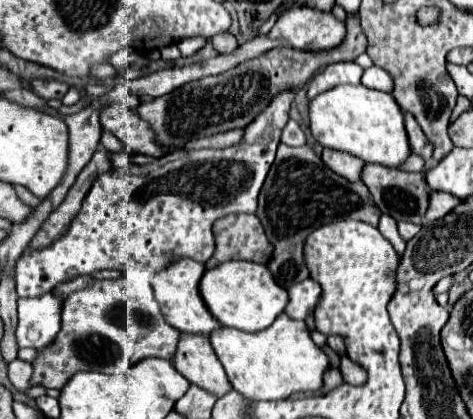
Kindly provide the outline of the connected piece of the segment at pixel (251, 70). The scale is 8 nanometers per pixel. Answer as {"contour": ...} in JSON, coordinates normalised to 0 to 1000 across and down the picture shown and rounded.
{"contour":[[[734,38],[729,57],[734,57],[734,95],[700,124],[662,129],[662,124],[632,124],[615,115],[581,115],[480,172],[395,196],[349,229],[298,248],[294,277],[298,286],[315,291],[332,348],[349,358],[383,358],[395,339],[450,325],[463,315],[480,315],[493,305],[518,305],[573,248],[573,239],[586,224],[641,205],[679,158],[725,148],[725,143],[751,143],[759,129],[772,124],[776,91],[759,62],[759,43]]]}

